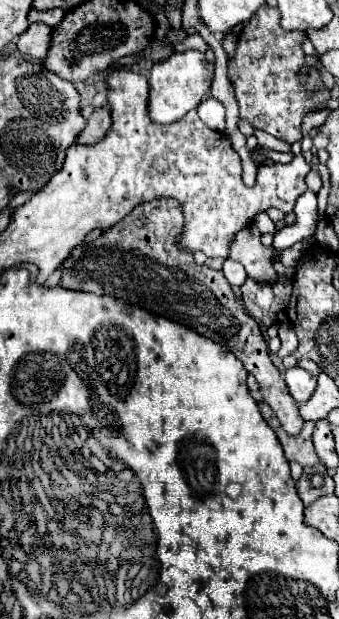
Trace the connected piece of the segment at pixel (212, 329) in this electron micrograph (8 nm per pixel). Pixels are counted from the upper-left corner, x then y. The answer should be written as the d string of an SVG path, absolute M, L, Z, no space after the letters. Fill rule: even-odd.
M157 198L153 202L139 204L139 206L135 206L135 210L131 214L127 214L127 218L119 220L111 230L105 230L95 242L81 242L79 246L75 246L75 250L71 250L69 258L59 266L59 270L63 274L59 286L67 288L67 290L93 292L99 296L103 296L103 294L115 296L131 306L139 306L157 316L169 318L171 322L187 326L187 328L195 330L197 334L225 346L229 352L233 352L243 362L245 370L257 378L259 392L261 392L263 400L273 408L281 426L289 434L299 434L299 430L303 426L303 418L299 416L299 410L285 386L285 380L281 378L279 370L271 362L269 348L263 340L259 324L255 322L255 318L251 318L247 314L243 304L237 300L237 296L233 294L233 290L221 270L211 270L207 266L199 266L191 260L189 254L183 254L177 250L175 236L181 232L181 228L183 228L183 212L181 212L179 202L175 202L173 198Z

